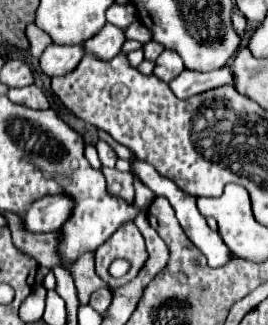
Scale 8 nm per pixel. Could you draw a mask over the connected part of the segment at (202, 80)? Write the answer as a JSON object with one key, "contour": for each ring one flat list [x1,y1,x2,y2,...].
{"contour":[[221,67,209,73,185,69,169,85,179,99,189,99,191,95,197,95,221,85,233,85,233,73,229,73,229,67]]}

